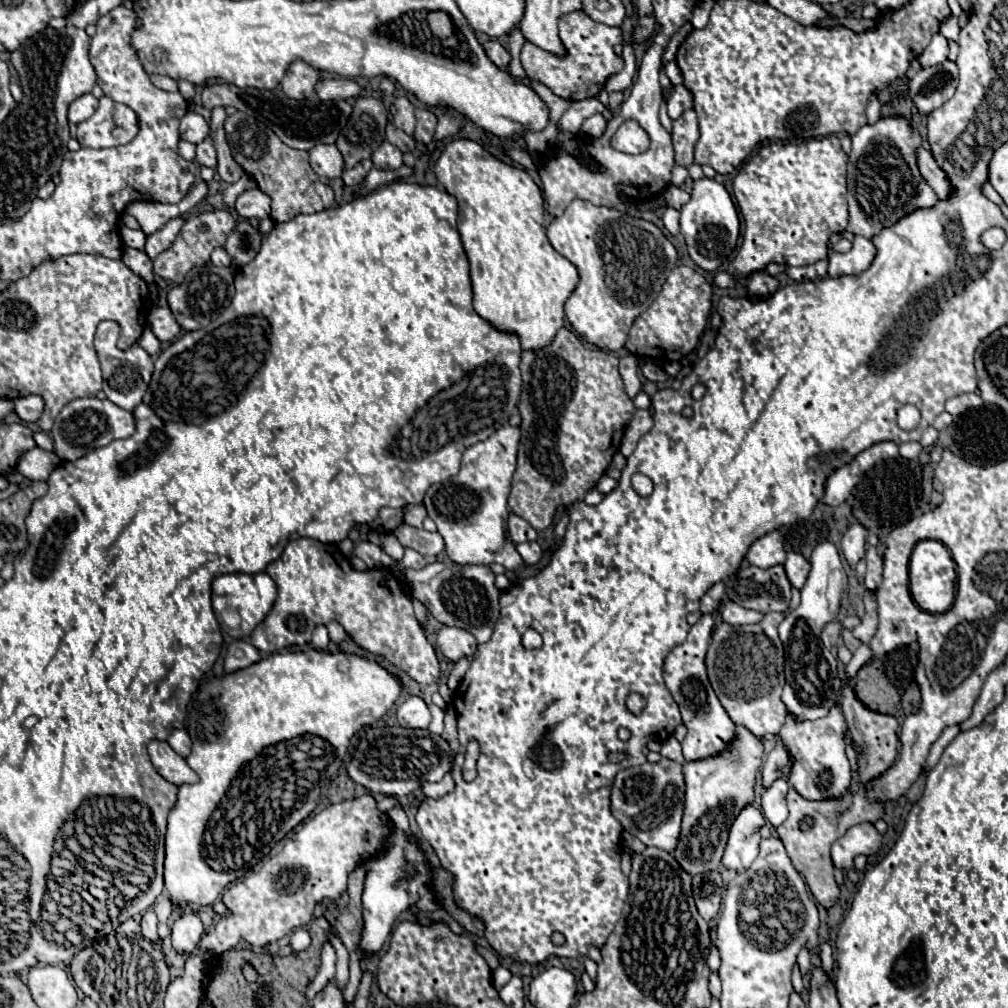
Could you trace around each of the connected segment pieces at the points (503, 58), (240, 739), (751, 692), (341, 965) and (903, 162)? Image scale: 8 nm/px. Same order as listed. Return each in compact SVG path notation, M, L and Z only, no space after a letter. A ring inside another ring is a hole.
M486 42L486 44L484 44L484 50L486 50L486 56L488 56L498 68L508 68L508 64L510 64L510 54L508 54L508 50L506 50L500 42Z
M316 650L272 654L244 670L206 682L196 694L188 720L192 754L186 762L200 780L192 786L180 786L178 804L168 814L164 884L172 902L196 902L200 906L214 904L226 884L234 882L262 860L278 840L316 808L322 798L322 784L302 782L302 798L296 798L296 806L280 806L276 812L262 808L250 816L250 826L234 828L234 836L222 836L222 842L204 842L208 818L244 762L280 740L314 734L334 748L336 760L328 764L328 768L322 770L324 776L320 776L320 782L328 782L336 776L354 734L364 724L384 716L394 706L400 690L400 682L376 662L342 652L332 654ZM222 850L236 852L228 858Z
M770 612L764 616L762 622L752 624L752 626L732 626L732 624L722 622L714 630L712 642L710 642L710 648L706 654L708 678L710 678L710 684L720 700L720 704L724 706L724 710L728 712L728 716L734 724L744 724L758 738L762 738L768 732L778 734L786 720L786 708L780 700L780 694L784 688L784 648L780 644L778 632L776 632L780 620L784 620L784 614Z
M332 934L328 940L334 946L336 956L338 956L338 964L336 964L336 984L340 984L340 988L344 988L348 984L348 950L344 948L342 940L336 934Z
M904 116L880 118L876 124L862 126L852 136L852 154L856 158L866 158L866 176L850 176L846 231L864 238L874 238L884 228L890 228L914 210L934 208L938 204L936 192L922 178L916 162L916 152L920 146L920 132Z

